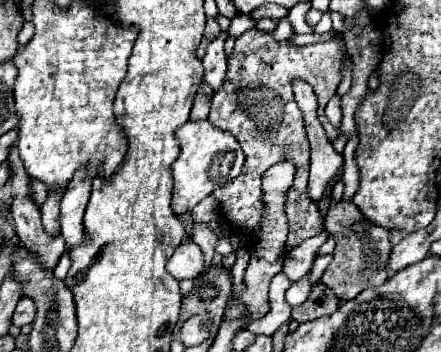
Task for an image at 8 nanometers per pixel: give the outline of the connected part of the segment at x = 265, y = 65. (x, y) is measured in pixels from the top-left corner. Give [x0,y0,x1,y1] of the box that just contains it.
[209,29,347,249]

